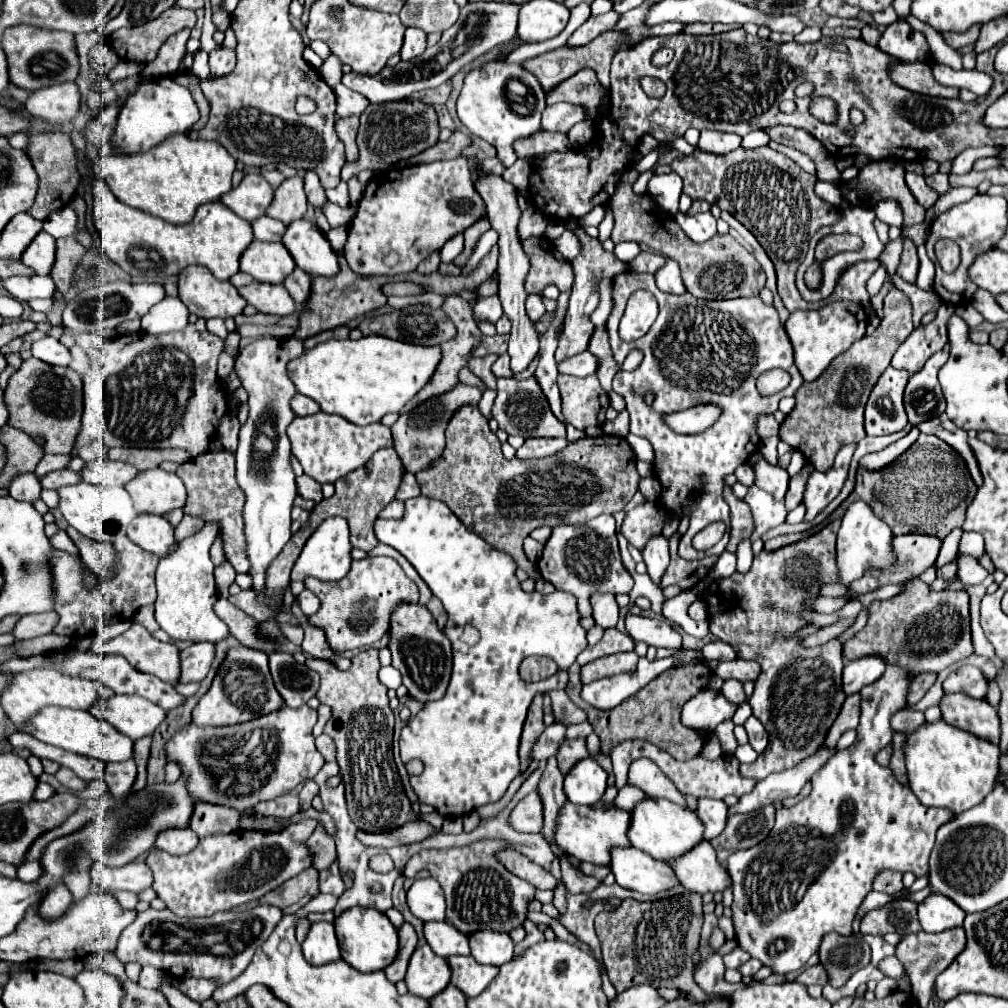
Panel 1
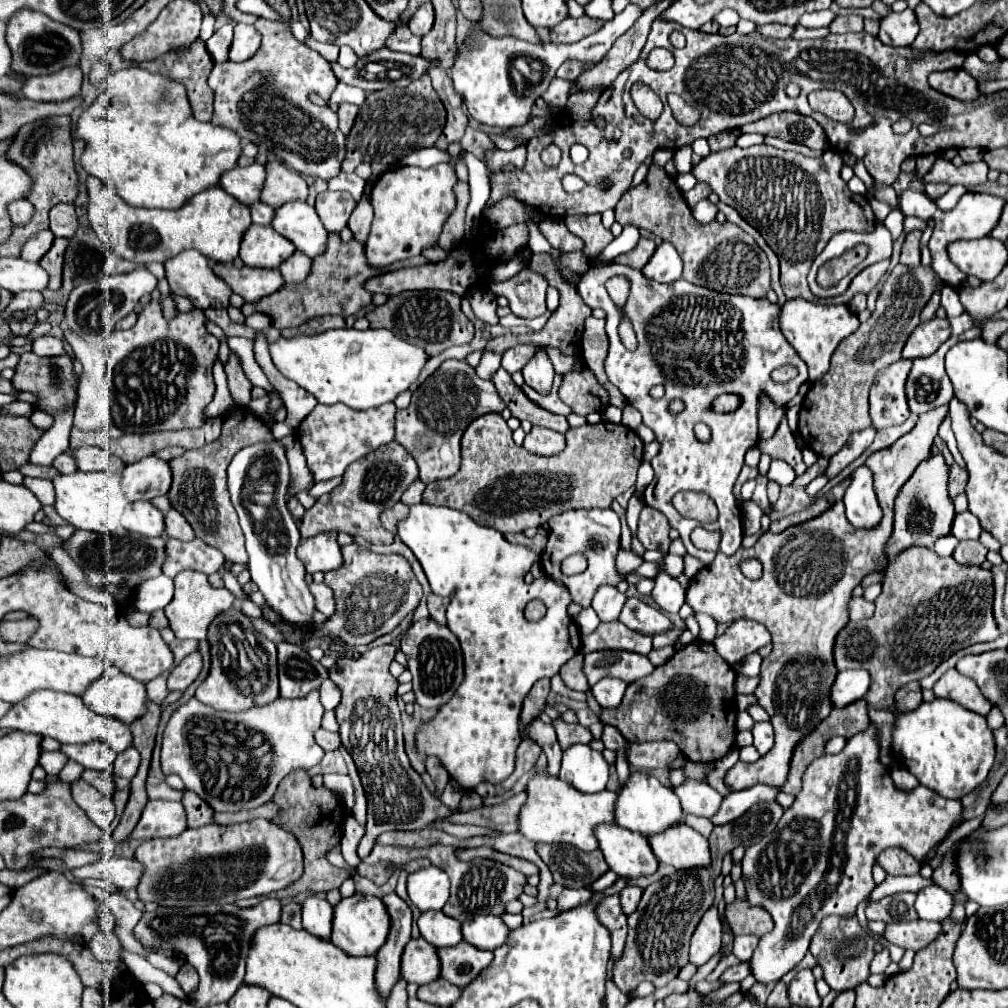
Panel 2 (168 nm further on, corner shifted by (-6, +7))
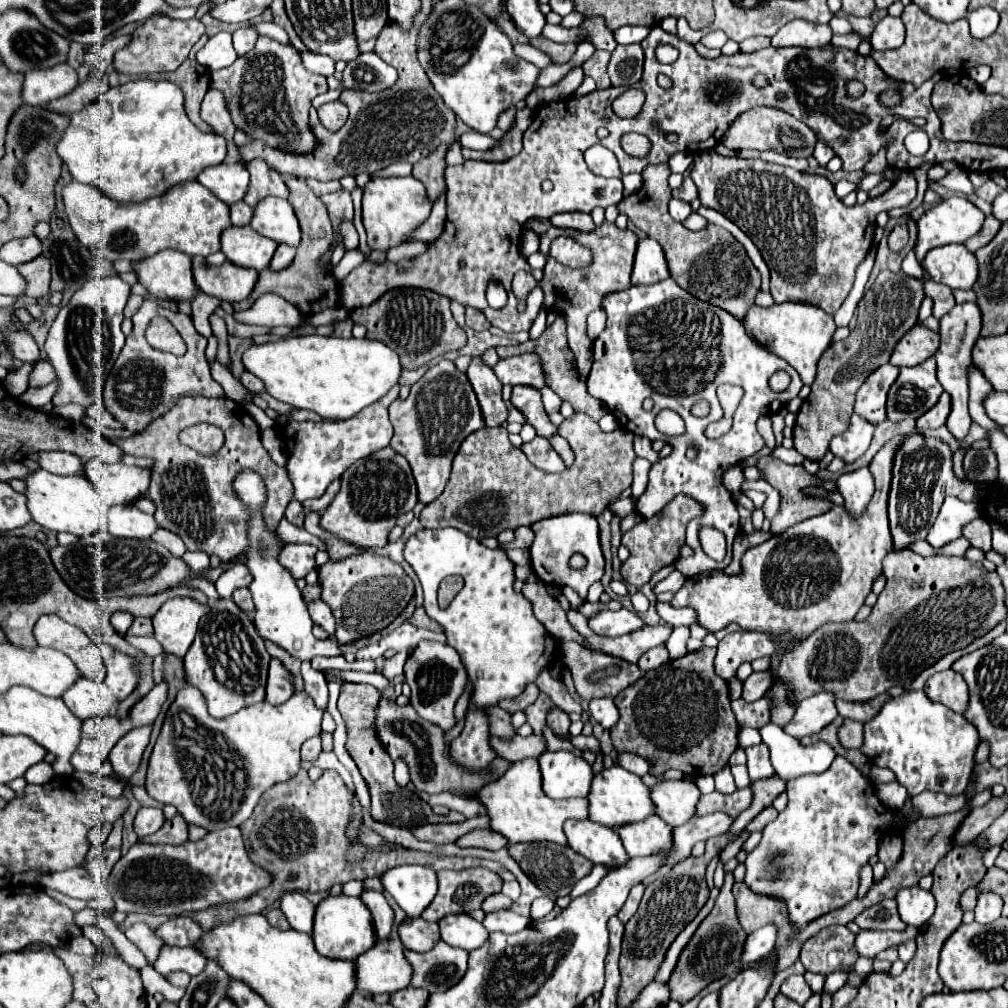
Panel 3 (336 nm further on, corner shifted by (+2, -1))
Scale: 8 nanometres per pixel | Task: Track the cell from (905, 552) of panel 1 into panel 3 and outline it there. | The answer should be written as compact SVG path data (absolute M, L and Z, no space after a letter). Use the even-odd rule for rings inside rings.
M918 433L904 437L894 453L892 485L888 493L888 519L894 547L904 549L924 539L948 495L961 495L964 502L982 501L986 497L986 485L958 479L952 471L952 451L938 437L924 437Z

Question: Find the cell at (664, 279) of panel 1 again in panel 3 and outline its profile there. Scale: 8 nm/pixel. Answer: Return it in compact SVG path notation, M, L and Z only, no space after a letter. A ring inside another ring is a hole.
M650 237L638 239L632 285L652 285L656 281L664 281L664 277L670 277L670 273L664 261L662 247Z

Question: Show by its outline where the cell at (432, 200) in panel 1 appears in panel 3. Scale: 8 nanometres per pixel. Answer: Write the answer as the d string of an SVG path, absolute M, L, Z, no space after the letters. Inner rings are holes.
M412 175L376 177L376 179L372 177L366 183L364 197L362 197L362 223L368 233L368 245L380 251L400 245L410 235L410 231L414 231L418 225L426 221L426 217L430 215L430 209L432 209L432 203L428 201L424 185Z

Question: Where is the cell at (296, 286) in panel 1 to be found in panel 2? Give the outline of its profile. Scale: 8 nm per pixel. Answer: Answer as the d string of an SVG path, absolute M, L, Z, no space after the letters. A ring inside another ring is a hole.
M296 251L288 261L284 261L284 265L280 265L280 273L284 277L284 281L290 283L302 283L312 267L312 259L304 257L304 253Z

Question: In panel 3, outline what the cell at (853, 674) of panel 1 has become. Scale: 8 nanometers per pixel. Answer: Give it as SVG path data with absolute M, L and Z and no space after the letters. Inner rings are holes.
M822 691L806 697L804 701L800 701L800 705L796 705L796 713L790 723L784 725L784 731L800 741L806 735L820 733L836 715L838 713L834 705L834 695Z

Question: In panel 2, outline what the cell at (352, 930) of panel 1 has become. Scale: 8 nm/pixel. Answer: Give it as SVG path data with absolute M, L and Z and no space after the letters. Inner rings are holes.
M352 895L348 899L340 899L340 903L334 907L330 941L336 943L348 955L354 957L376 955L378 949L386 943L388 933L390 933L390 915L388 909L382 905L382 899L376 899L372 895Z

